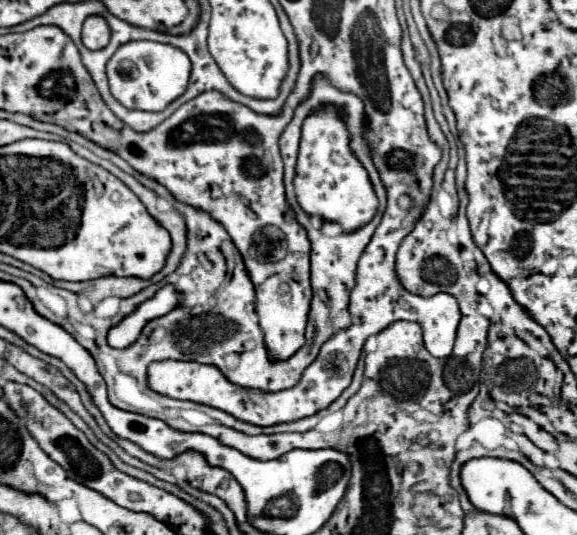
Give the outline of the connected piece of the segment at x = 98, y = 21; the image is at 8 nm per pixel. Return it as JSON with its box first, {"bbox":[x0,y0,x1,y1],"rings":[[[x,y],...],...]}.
{"bbox":[83,16,109,50],"rings":[[[89,16],[83,24],[83,44],[90,50],[101,50],[109,44],[109,26],[101,16]]]}

